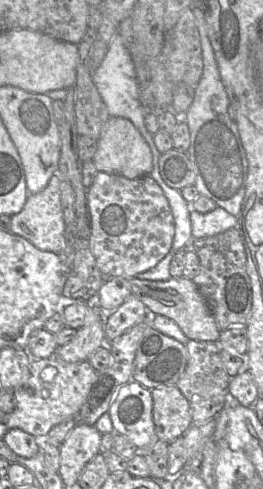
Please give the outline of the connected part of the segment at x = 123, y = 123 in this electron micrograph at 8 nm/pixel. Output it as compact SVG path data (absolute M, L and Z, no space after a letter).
M111 116L98 139L93 162L98 171L121 175L128 179L149 176L153 168L152 152L135 125L127 118Z

